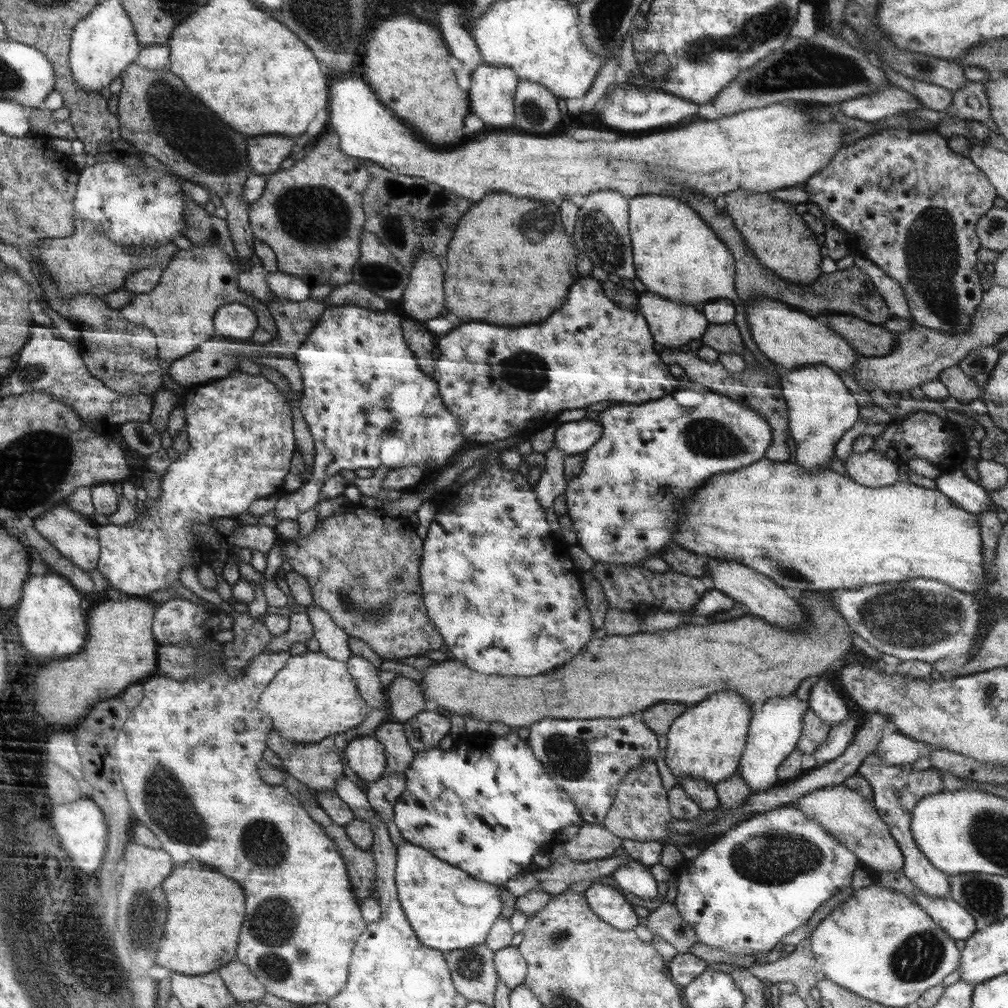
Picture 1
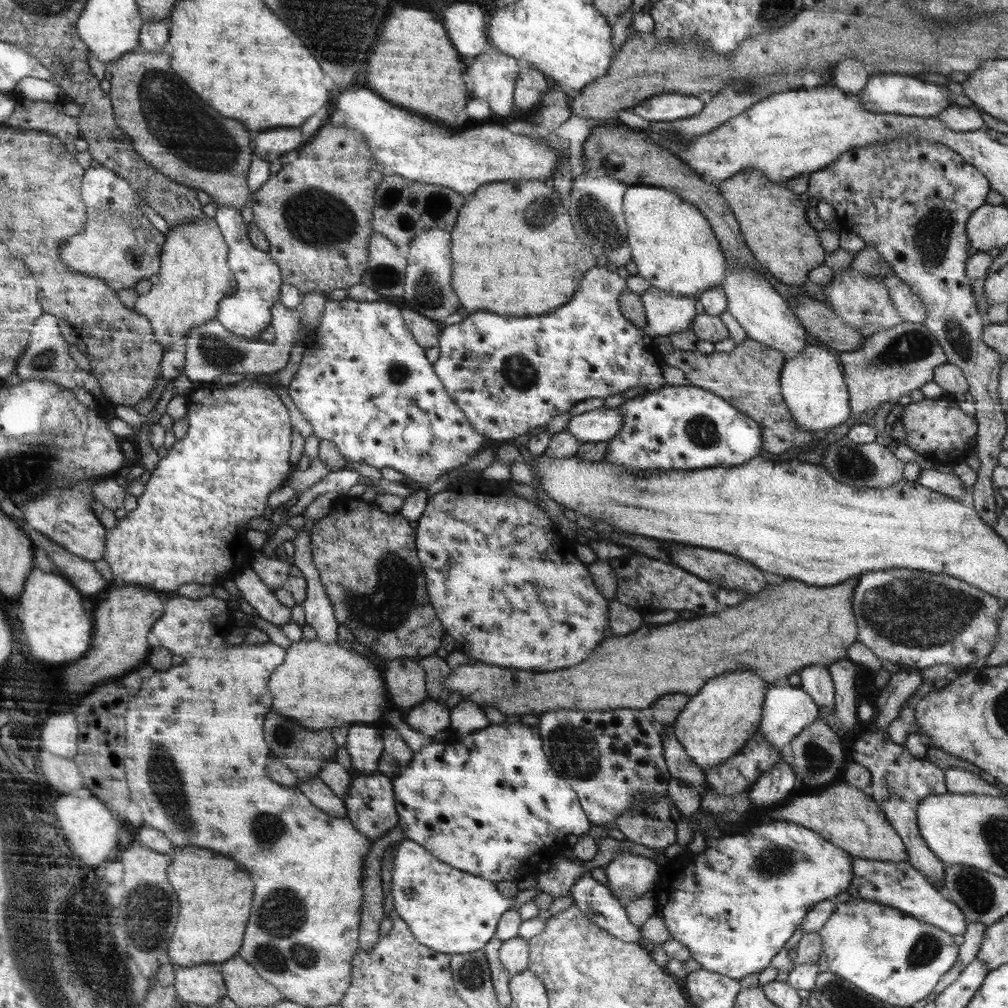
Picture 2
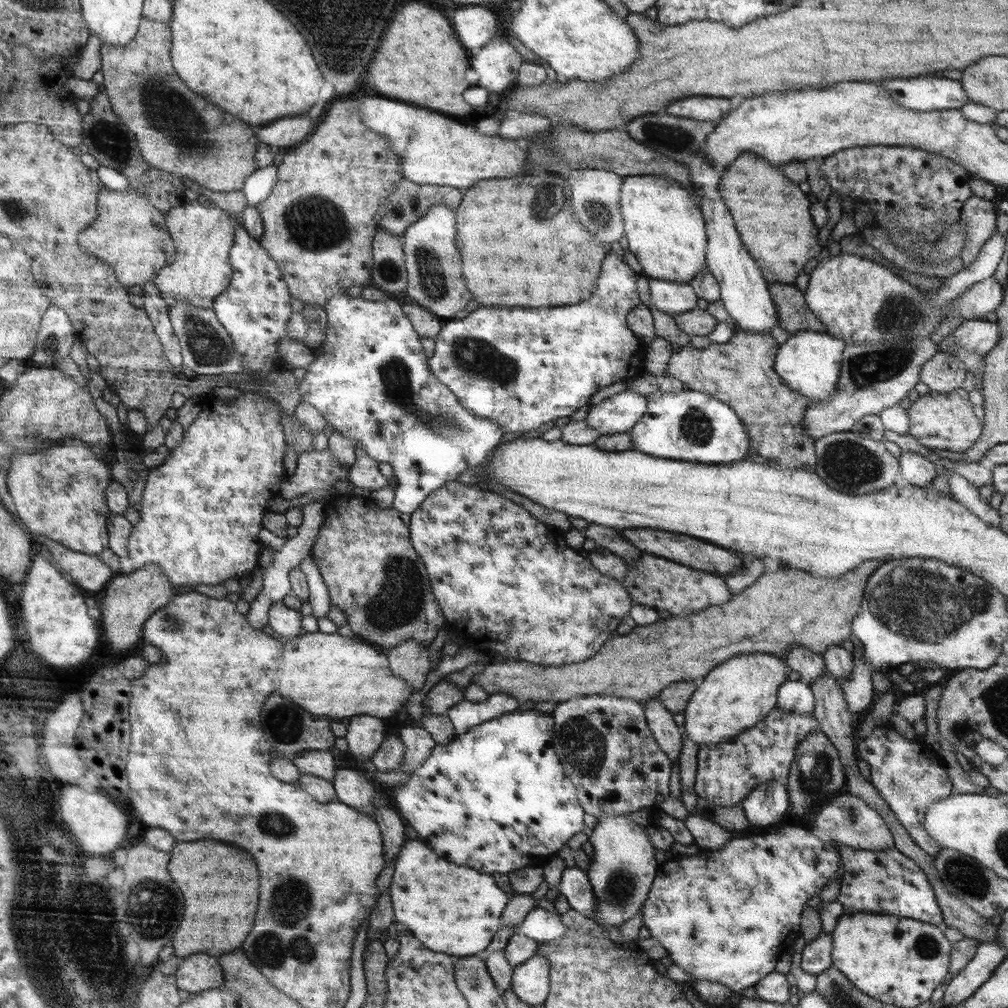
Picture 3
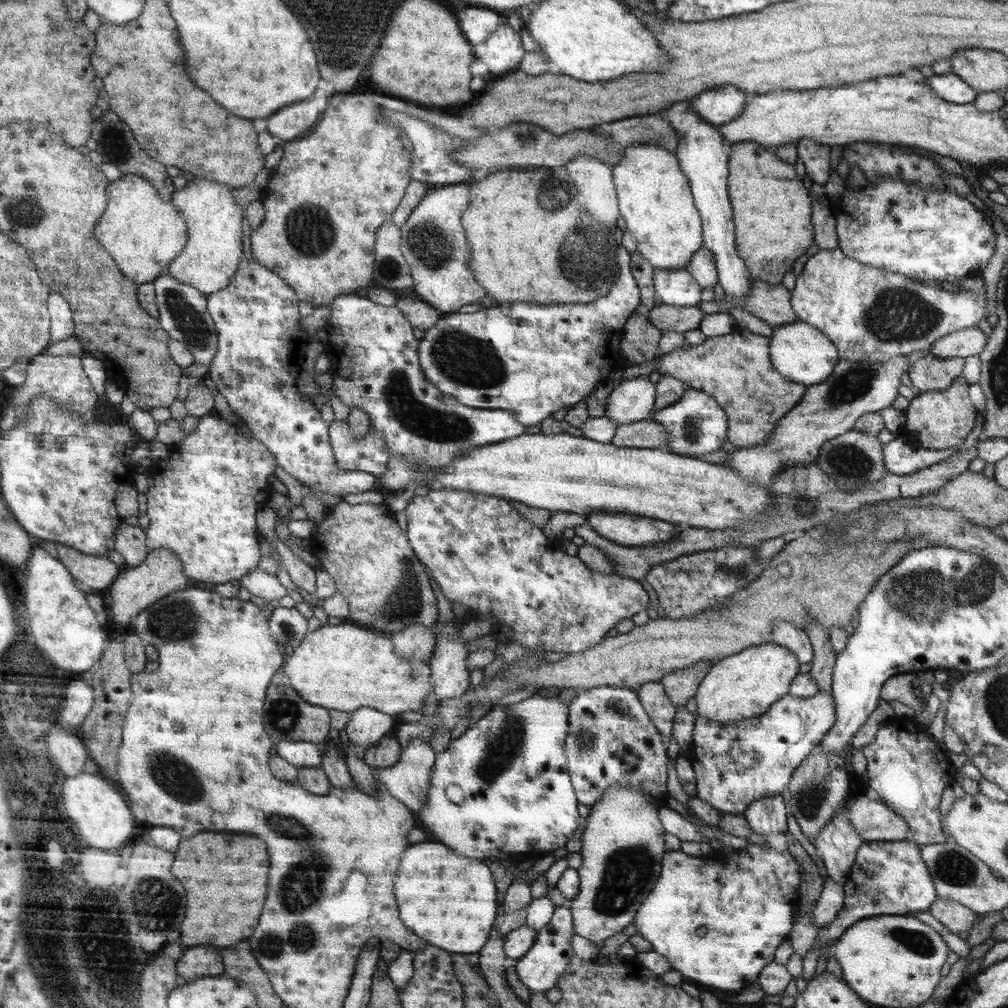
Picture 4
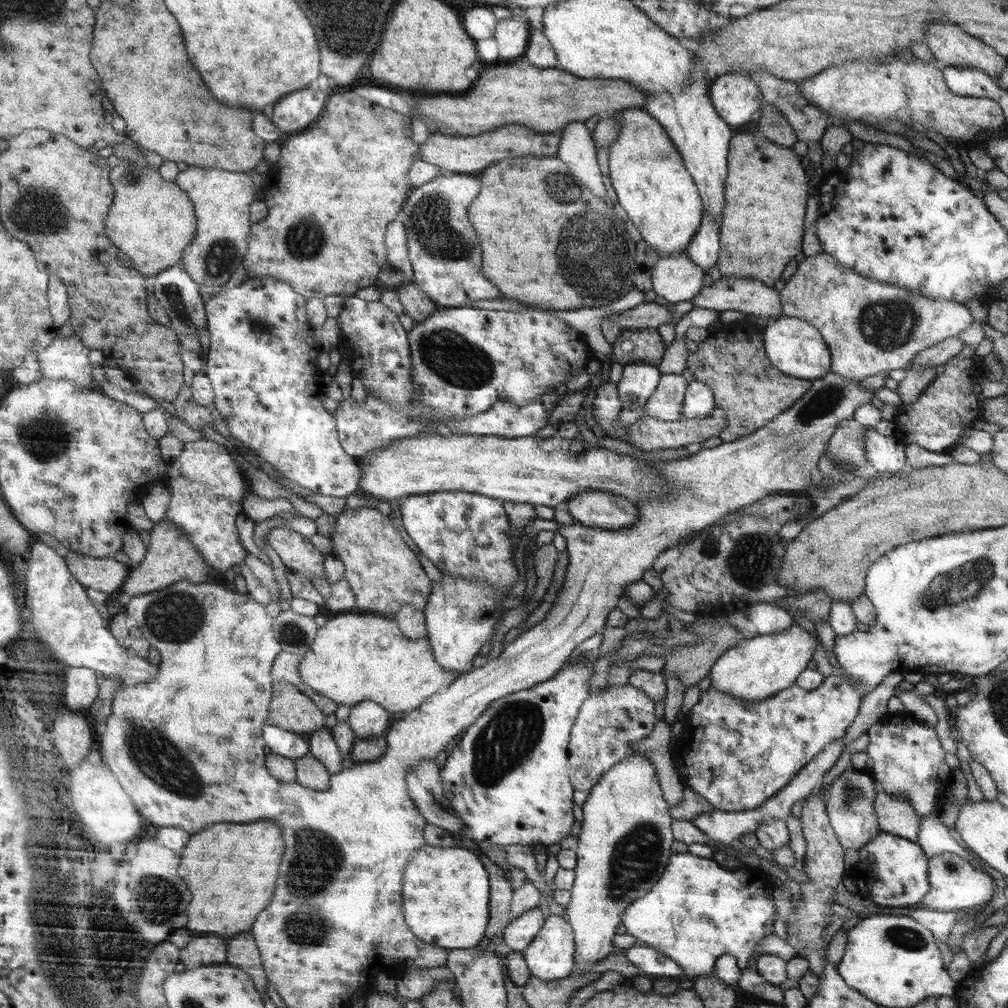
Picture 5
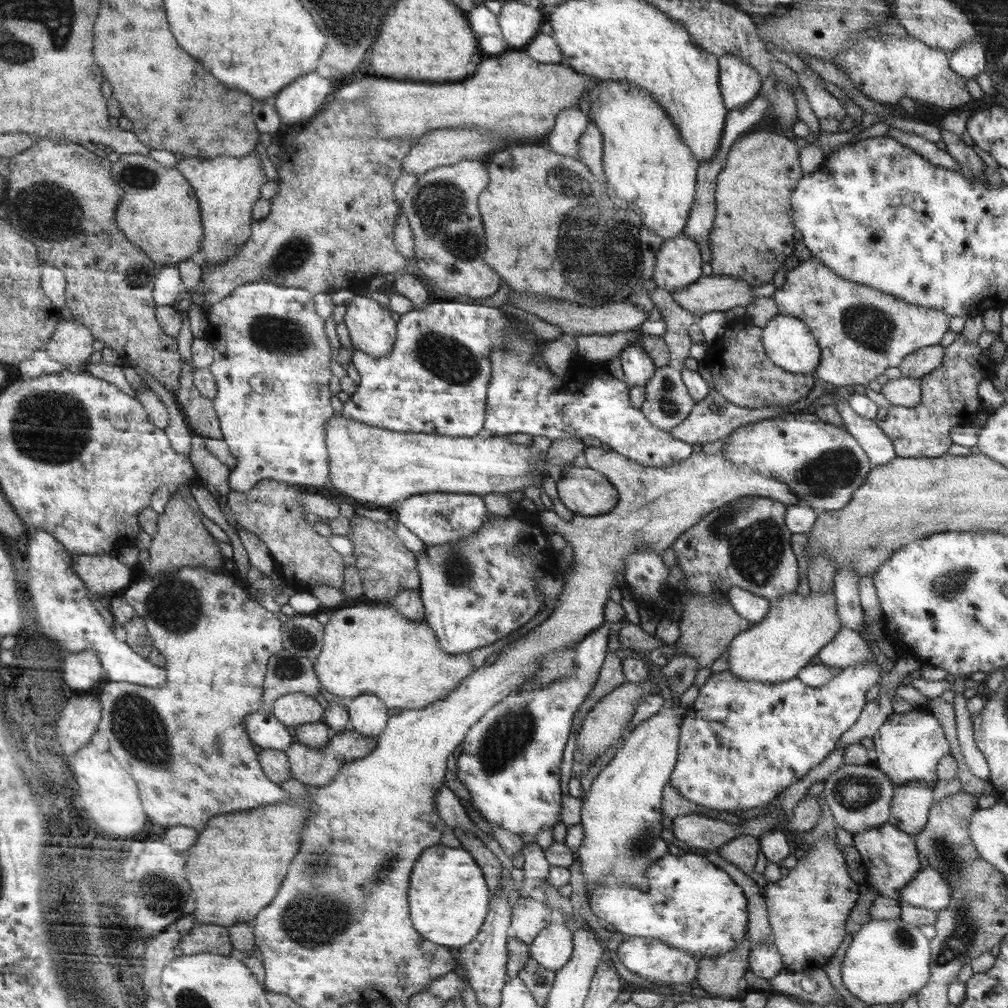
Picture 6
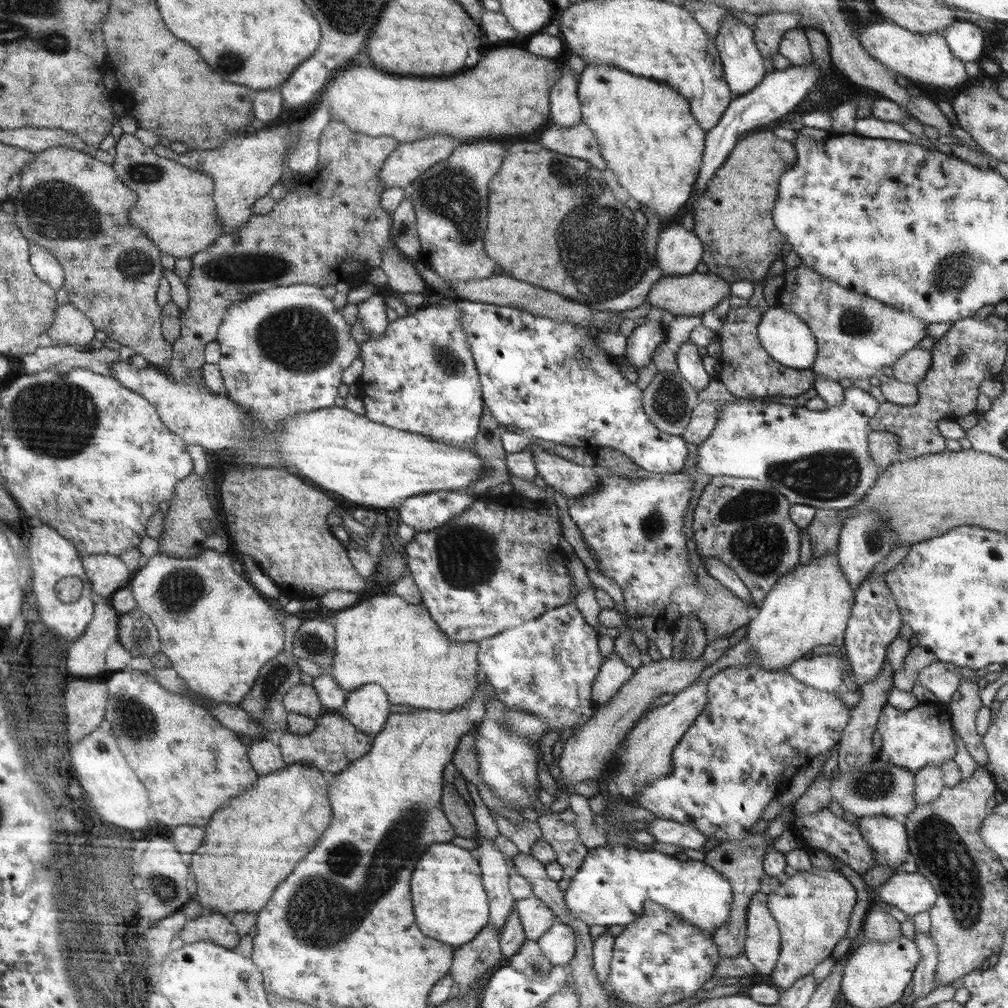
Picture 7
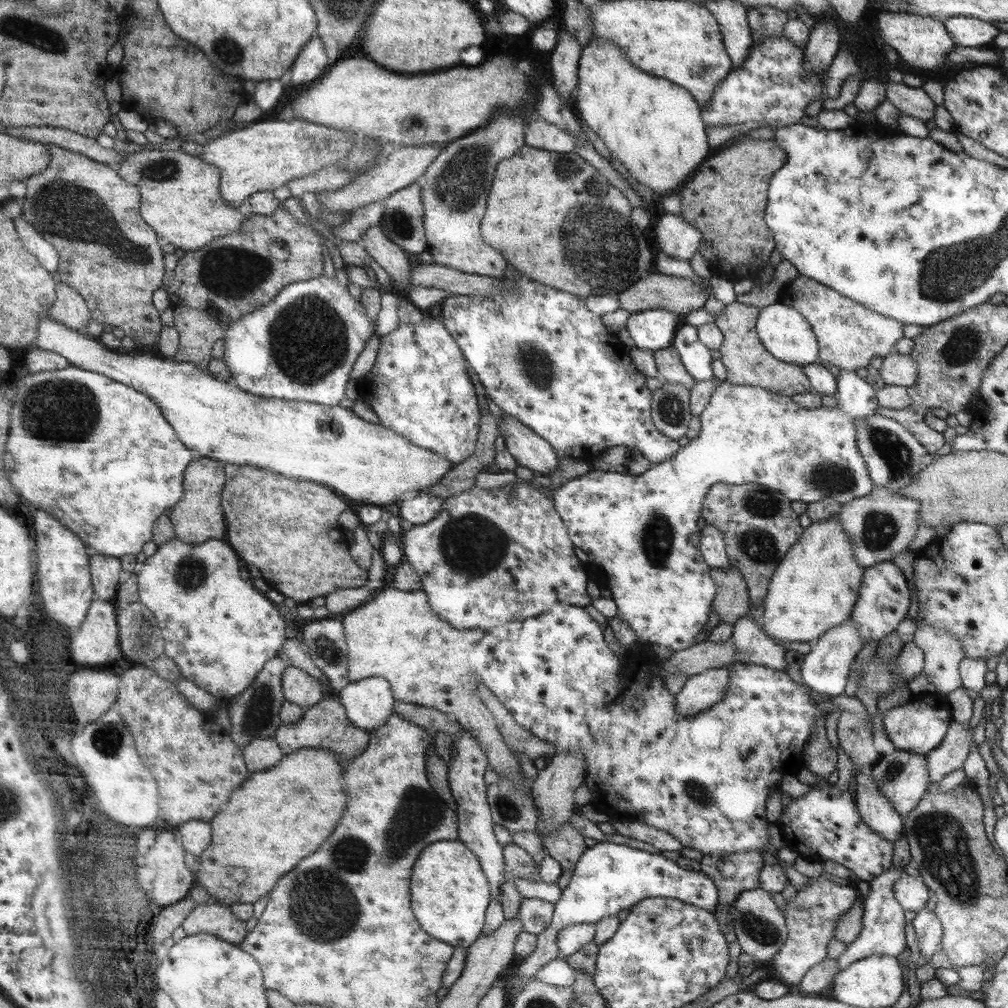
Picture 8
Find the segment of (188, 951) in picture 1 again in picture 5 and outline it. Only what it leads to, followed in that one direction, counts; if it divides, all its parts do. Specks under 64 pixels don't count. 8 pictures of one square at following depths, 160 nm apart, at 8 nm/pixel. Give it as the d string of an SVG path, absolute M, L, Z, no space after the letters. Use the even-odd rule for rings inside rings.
M222 822L194 834L182 852L182 878L186 878L186 884L194 890L188 926L191 933L214 933L229 939L252 930L252 922L272 900L282 854L282 829L274 822Z

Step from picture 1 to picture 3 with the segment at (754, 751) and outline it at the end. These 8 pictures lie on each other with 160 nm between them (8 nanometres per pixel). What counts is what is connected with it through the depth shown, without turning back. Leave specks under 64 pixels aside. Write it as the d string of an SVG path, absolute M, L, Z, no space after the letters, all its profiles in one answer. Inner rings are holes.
M787 680L780 685L777 708L809 715L815 707L815 696L804 680Z

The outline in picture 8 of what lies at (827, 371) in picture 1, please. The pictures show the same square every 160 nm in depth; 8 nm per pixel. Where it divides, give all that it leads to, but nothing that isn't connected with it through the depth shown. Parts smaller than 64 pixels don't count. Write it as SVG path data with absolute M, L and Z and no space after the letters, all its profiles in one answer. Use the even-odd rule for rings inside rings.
M779 301L765 306L760 309L756 327L761 343L777 360L800 367L819 363L817 336L812 330L811 324L796 309Z

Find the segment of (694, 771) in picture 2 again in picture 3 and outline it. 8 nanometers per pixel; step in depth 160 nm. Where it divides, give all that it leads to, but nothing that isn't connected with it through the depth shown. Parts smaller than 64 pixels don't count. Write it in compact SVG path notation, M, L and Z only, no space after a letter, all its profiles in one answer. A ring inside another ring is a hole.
M658 698L645 702L645 717L648 719L650 730L656 736L657 742L666 750L672 763L678 762L682 750L682 732L669 711Z

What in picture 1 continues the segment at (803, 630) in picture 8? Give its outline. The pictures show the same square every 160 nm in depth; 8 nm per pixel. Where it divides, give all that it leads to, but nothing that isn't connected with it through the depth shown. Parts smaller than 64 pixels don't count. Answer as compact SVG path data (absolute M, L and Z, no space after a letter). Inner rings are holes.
M733 690L716 691L697 705L686 707L665 734L668 738L665 760L677 778L676 784L678 785L679 774L700 777L713 785L734 776L738 772L739 761L749 738L749 726L755 707L745 699L744 695Z

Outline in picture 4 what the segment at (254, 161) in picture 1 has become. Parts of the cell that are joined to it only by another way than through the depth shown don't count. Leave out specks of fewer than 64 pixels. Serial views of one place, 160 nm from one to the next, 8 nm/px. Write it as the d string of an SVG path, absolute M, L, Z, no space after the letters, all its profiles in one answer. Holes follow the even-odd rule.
M312 98L296 102L294 106L286 106L268 118L266 130L272 136L285 142L300 139L317 124L321 118L319 106Z

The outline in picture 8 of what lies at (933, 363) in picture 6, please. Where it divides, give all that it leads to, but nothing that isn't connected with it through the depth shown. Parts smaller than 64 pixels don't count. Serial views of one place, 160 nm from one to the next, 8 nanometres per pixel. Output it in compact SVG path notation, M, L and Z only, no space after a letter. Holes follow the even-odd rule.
M888 354L878 370L878 376L889 386L910 387L918 380L918 366L910 354Z

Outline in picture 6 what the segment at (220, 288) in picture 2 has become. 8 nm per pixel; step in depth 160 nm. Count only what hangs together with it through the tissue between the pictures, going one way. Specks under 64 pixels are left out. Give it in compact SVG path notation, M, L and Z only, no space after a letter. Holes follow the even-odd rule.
M252 151L243 157L218 155L214 158L178 158L175 165L188 183L194 187L198 198L202 222L204 222L204 241L201 250L206 254L202 265L221 265L234 256L252 236L254 221L253 209L260 198L260 188L266 182L262 162L258 152Z

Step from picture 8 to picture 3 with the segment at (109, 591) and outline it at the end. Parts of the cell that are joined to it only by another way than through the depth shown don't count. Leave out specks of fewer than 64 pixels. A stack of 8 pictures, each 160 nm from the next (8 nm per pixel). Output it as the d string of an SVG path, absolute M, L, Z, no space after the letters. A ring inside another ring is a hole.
M38 538L50 552L58 566L65 570L70 578L78 583L84 590L98 592L109 584L108 580L115 576L106 566L99 555L82 554L80 551L70 550L70 547L62 546L62 543L54 542L49 538Z

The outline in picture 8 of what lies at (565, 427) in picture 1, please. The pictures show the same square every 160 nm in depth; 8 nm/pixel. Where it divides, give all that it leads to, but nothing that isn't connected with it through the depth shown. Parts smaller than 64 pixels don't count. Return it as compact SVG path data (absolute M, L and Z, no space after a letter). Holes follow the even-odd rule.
M654 309L631 313L626 323L636 347L652 352L673 345L677 329L683 323L683 316L666 309Z

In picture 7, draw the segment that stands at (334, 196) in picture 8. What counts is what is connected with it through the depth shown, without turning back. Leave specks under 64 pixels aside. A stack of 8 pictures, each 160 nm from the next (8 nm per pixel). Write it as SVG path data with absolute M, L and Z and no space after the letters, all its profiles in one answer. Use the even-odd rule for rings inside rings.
M439 134L416 142L400 143L382 165L379 180L386 188L410 188L422 173L437 162L446 160L458 146L462 146L462 141Z

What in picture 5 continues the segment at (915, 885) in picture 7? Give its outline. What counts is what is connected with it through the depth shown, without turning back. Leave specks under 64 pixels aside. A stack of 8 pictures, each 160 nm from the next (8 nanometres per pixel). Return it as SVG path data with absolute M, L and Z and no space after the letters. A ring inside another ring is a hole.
M944 853L929 858L928 880L930 890L920 904L927 910L938 912L962 911L978 906L987 906L994 899L997 887L994 879L972 860L966 860L954 853Z

